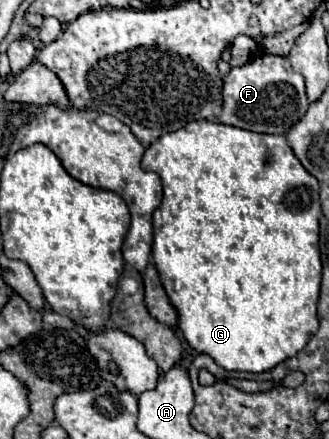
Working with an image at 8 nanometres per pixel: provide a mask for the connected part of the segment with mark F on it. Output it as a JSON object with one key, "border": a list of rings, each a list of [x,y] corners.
{"border":[[[256,55],[250,63],[234,67],[230,75],[224,77],[222,107],[222,115],[218,117],[220,123],[256,133],[286,135],[292,125],[296,125],[304,117],[308,109],[304,79],[302,75],[292,71],[286,57]]]}

